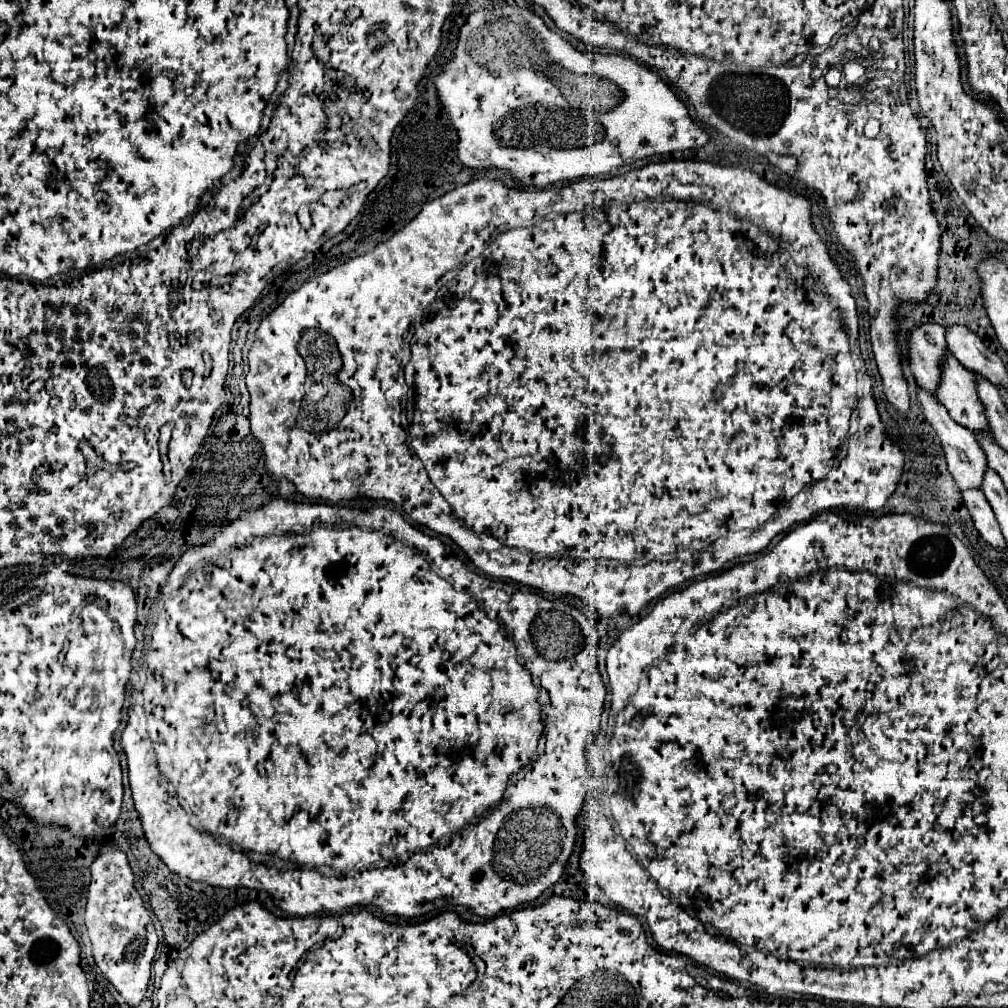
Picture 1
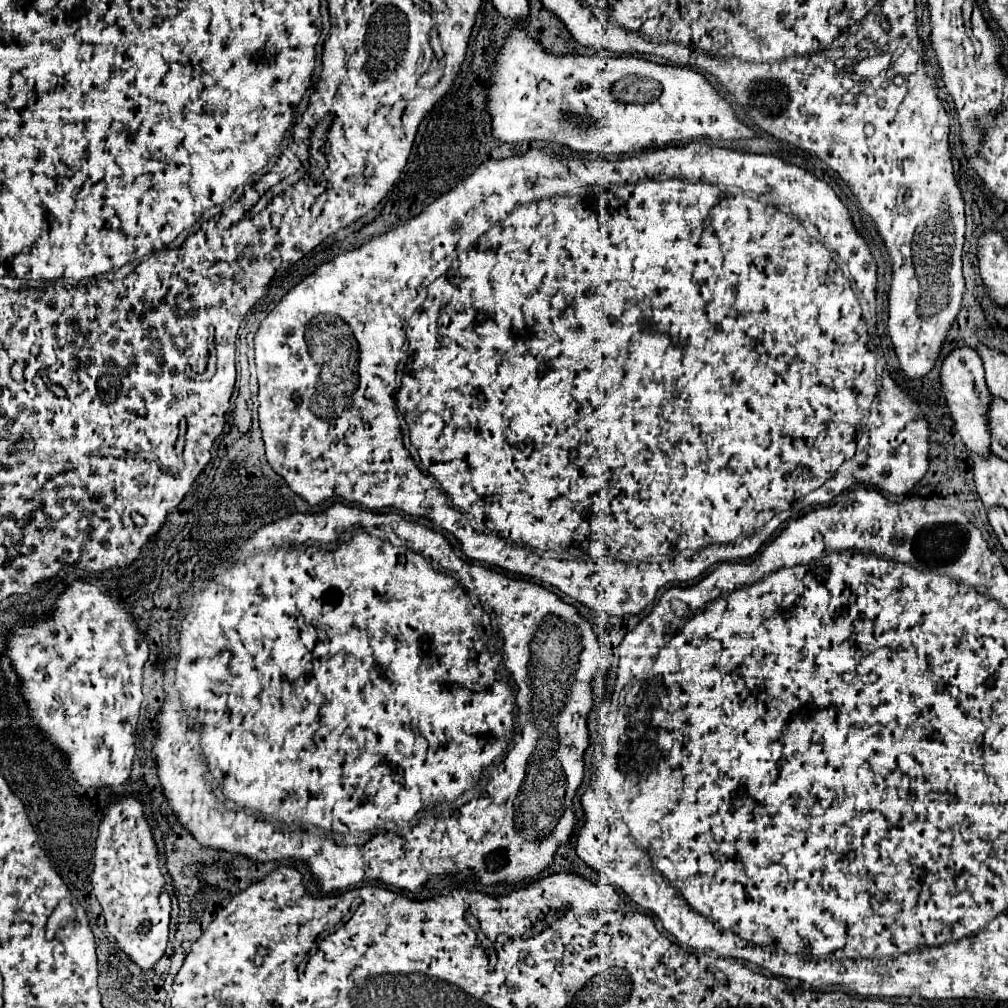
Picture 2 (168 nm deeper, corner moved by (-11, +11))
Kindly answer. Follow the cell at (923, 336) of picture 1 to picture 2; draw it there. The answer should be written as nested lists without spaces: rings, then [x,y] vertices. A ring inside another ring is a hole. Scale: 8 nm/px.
[[[959,348],[953,350],[941,366],[941,384],[943,392],[951,410],[951,416],[955,420],[955,428],[959,436],[963,438],[969,452],[975,452],[981,458],[991,456],[991,430],[989,430],[989,406],[991,406],[991,394],[987,392],[985,384],[985,372],[983,372],[983,360],[979,360],[979,354],[971,348]]]

